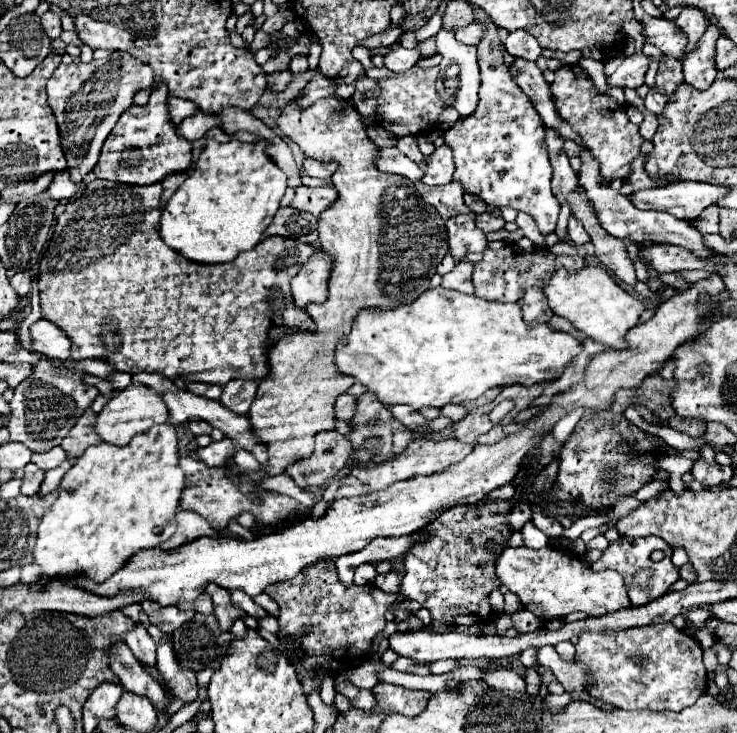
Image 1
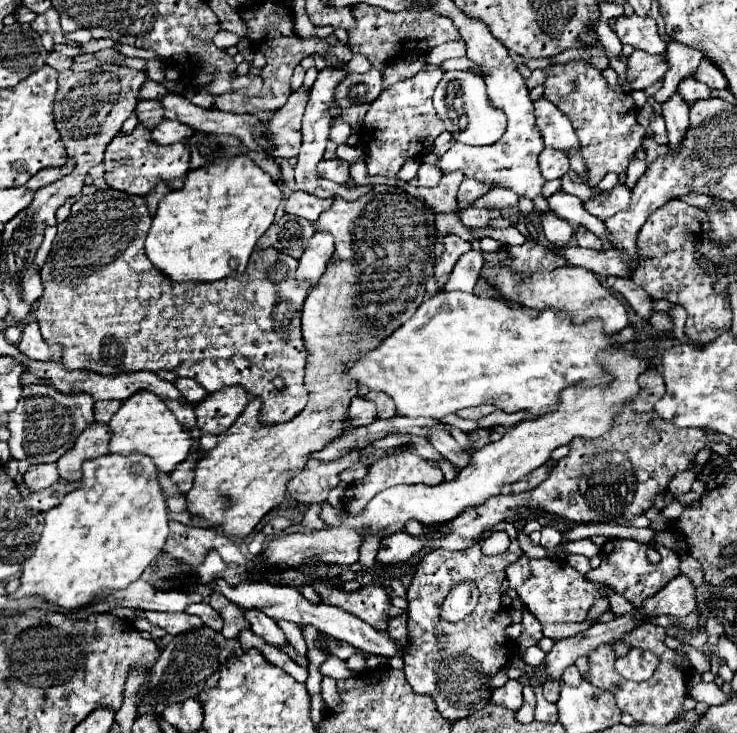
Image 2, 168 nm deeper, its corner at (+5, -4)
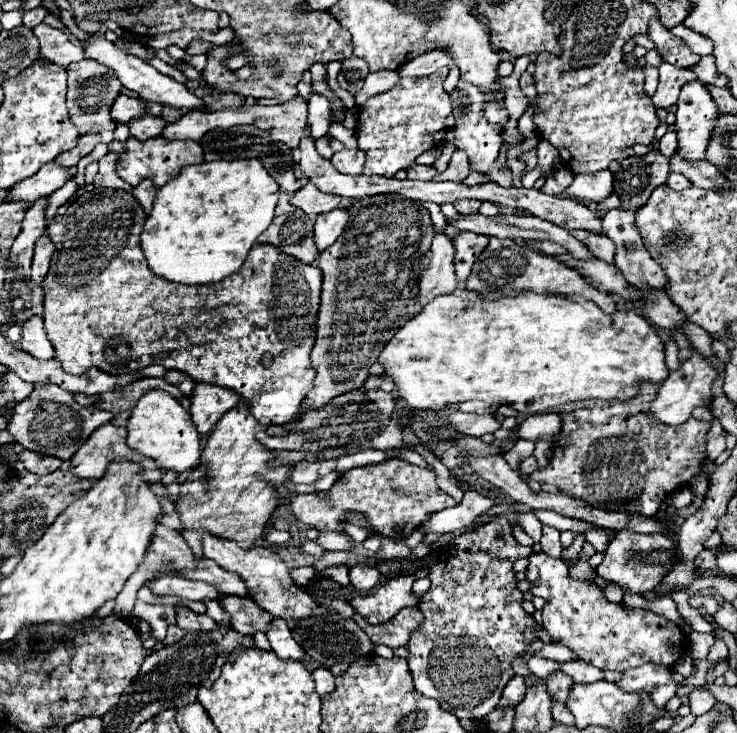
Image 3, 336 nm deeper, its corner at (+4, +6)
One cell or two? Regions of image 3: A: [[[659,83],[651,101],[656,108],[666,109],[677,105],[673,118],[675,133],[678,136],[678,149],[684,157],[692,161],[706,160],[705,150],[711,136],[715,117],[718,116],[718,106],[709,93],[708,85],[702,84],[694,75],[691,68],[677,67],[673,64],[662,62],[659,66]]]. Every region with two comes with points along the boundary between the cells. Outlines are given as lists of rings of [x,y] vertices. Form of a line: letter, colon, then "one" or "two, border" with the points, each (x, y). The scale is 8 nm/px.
A: two, border (696, 79), (689, 80), (679, 90), (676, 103)

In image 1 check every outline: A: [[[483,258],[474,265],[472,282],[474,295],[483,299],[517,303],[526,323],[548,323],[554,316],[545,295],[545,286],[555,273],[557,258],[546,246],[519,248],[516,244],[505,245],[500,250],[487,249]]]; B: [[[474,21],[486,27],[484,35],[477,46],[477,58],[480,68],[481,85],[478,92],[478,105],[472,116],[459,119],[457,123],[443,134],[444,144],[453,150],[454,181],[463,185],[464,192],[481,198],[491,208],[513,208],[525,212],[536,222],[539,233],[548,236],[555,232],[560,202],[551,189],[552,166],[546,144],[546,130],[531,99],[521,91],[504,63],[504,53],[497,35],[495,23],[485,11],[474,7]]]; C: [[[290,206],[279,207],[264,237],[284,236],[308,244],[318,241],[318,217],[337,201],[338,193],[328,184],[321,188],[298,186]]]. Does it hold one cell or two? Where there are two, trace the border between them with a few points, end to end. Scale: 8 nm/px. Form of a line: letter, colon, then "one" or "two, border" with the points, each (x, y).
A: one
B: one
C: two, border (289, 207), (312, 213), (317, 217)

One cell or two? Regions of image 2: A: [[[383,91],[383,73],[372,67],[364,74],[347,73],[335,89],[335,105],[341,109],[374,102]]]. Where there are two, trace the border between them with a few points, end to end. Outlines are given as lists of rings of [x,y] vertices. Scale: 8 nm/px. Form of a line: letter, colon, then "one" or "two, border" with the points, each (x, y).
A: one

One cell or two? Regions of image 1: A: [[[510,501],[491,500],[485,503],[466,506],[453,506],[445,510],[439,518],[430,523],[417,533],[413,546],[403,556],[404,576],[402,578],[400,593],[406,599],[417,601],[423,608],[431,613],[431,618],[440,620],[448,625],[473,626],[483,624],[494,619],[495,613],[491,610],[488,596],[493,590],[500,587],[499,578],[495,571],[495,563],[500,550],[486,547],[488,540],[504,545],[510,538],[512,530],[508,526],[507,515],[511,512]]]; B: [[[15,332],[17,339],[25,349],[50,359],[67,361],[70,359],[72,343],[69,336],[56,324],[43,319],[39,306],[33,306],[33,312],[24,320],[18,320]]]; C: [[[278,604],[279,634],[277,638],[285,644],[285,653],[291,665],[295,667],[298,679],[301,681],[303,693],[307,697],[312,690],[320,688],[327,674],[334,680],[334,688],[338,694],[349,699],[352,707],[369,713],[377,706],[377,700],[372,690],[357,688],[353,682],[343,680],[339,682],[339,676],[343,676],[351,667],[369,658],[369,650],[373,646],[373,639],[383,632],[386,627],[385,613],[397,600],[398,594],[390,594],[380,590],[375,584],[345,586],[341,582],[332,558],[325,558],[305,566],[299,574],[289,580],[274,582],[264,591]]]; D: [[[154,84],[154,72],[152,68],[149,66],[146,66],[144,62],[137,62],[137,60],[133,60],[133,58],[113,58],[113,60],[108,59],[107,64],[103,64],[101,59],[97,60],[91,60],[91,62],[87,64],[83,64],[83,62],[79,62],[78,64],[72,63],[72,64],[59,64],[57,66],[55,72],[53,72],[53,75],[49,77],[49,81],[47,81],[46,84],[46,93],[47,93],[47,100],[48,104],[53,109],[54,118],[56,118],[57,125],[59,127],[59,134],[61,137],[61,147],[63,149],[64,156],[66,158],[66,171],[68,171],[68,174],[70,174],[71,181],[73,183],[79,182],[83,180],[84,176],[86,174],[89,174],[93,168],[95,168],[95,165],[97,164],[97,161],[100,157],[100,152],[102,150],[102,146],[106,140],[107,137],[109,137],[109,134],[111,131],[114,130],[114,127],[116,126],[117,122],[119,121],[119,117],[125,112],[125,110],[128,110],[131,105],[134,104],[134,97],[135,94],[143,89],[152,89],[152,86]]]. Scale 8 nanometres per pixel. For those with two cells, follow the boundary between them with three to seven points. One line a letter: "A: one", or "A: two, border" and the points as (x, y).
A: one
B: two, border (42, 319), (38, 319), (29, 327), (31, 349)
C: one
D: one

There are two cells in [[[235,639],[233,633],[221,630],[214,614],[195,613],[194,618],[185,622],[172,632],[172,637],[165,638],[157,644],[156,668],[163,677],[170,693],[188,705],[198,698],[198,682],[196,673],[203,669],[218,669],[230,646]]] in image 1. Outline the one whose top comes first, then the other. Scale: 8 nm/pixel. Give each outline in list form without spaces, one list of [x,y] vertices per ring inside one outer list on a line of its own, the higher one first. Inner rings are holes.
[[[195,613],[194,618],[172,632],[178,661],[185,669],[196,673],[203,669],[218,669],[233,639],[235,635],[221,630],[212,613]]]
[[[172,637],[157,644],[156,664],[159,675],[163,677],[170,693],[188,705],[198,698],[196,672],[185,669],[174,654]]]

